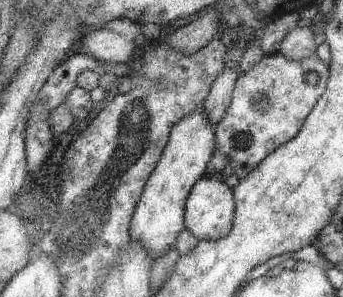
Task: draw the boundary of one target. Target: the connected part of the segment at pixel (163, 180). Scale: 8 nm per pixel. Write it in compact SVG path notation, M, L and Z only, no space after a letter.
M200 107L172 126L162 156L136 204L129 234L131 240L142 242L153 260L174 249L178 234L185 230L184 204L192 186L207 173L208 162L215 150L215 127L208 118L210 116L206 114L206 110Z

